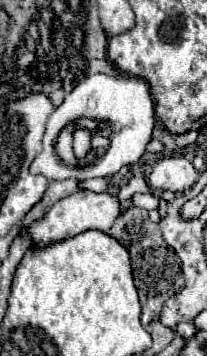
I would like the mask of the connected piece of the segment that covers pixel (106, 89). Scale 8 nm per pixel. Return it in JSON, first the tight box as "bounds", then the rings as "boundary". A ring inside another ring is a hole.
{"bounds":[31,74,155,180],"boundary":[[[95,74],[87,76],[81,80],[73,92],[63,100],[59,108],[49,116],[47,120],[47,130],[43,136],[43,152],[33,160],[31,172],[33,174],[43,174],[47,180],[65,180],[65,178],[77,178],[77,180],[87,180],[87,178],[99,178],[99,176],[113,176],[117,174],[123,166],[135,164],[143,154],[147,144],[151,142],[155,128],[155,102],[149,92],[149,84],[141,78],[135,76],[107,76],[107,74]],[[79,118],[95,118],[95,120],[105,120],[111,126],[111,144],[107,148],[107,154],[103,160],[97,160],[93,164],[85,166],[55,166],[55,140],[59,132],[69,124]]]}

